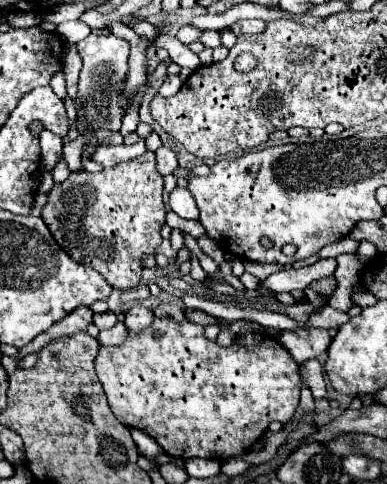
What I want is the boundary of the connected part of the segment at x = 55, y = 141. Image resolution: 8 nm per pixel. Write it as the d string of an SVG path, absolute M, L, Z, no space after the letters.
M44 129L40 133L40 147L42 147L42 157L46 161L48 171L52 171L54 165L56 165L56 161L62 155L62 137L56 135L56 133L52 133L52 131L48 131L48 129Z

